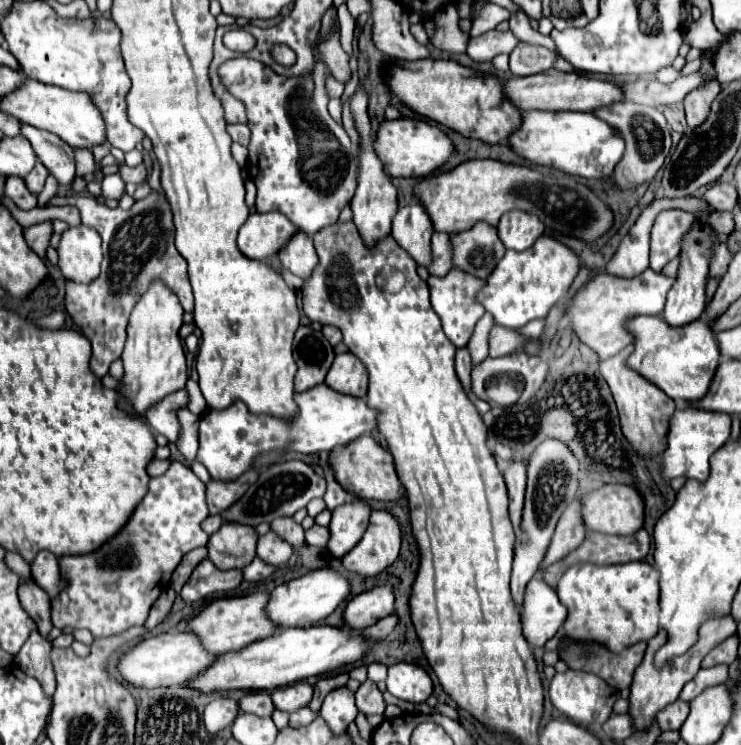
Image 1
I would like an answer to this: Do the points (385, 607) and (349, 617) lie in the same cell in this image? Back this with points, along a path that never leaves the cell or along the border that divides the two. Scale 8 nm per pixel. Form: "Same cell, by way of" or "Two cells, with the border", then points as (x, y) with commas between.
Same cell, by way of (365, 615)

